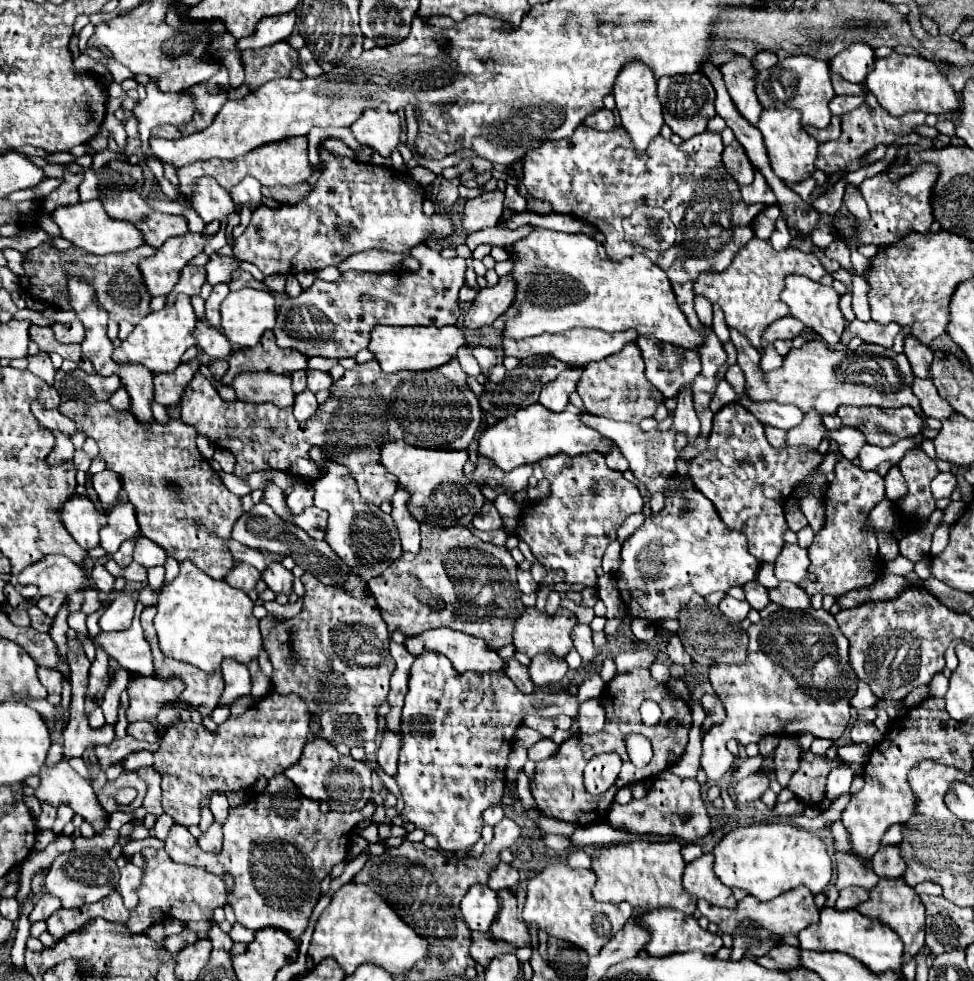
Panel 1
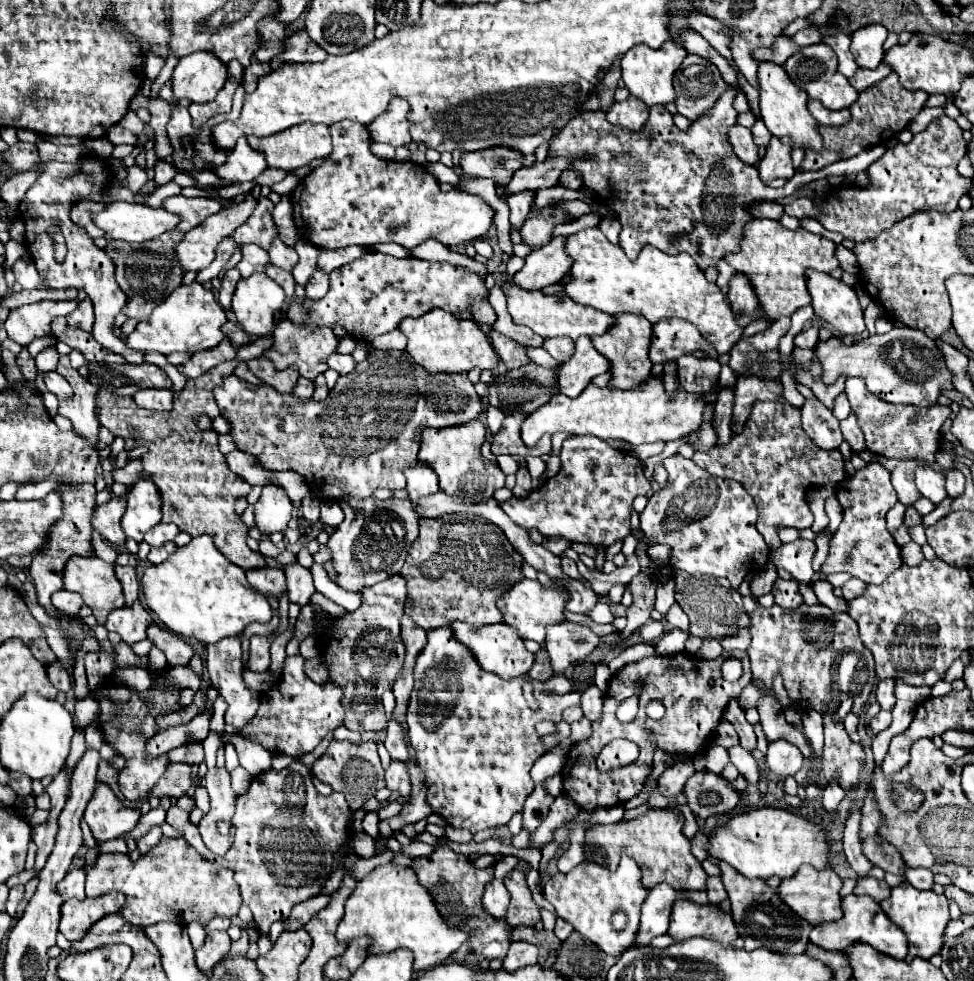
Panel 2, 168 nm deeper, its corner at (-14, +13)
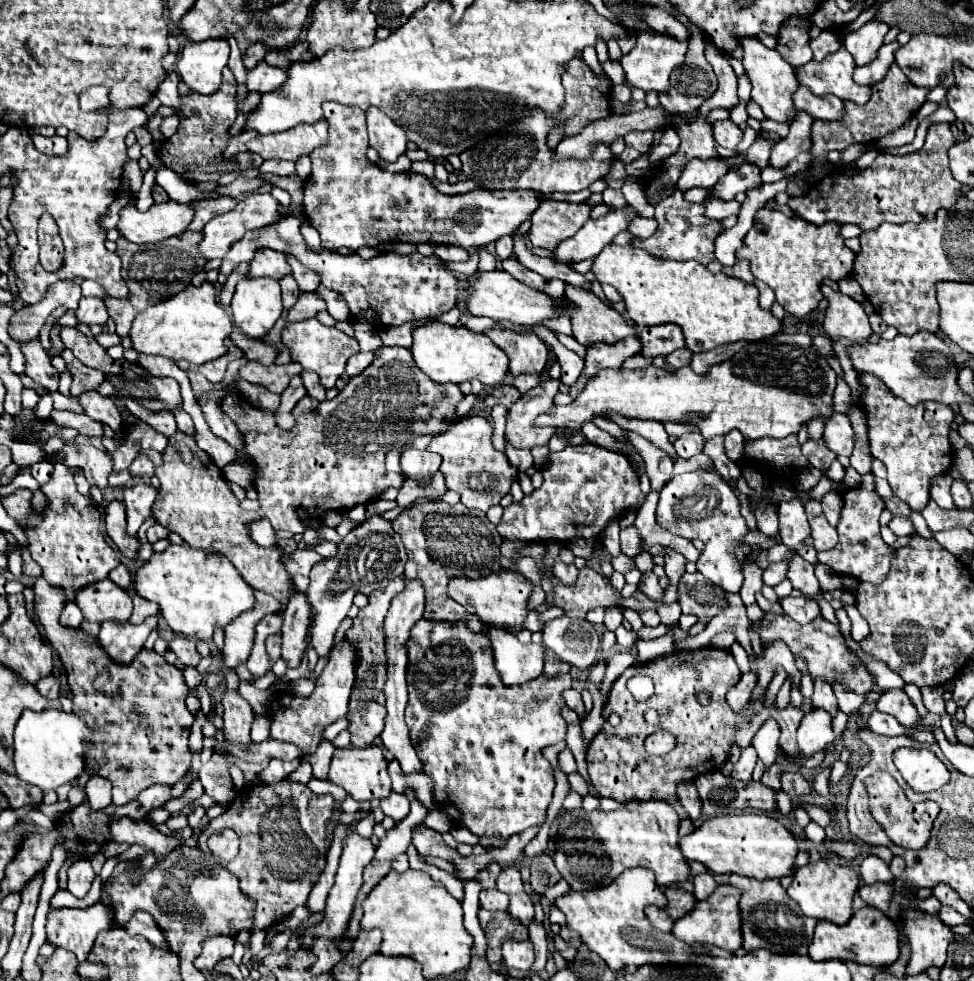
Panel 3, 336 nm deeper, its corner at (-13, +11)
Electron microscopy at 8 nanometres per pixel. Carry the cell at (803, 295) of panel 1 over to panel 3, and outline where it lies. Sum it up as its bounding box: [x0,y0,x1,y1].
[820,285,872,343]

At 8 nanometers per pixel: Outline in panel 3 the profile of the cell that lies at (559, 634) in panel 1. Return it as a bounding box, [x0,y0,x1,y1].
[448,569,534,629]

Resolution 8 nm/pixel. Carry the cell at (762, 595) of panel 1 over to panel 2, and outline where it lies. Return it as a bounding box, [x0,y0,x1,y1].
[773,579,803,609]

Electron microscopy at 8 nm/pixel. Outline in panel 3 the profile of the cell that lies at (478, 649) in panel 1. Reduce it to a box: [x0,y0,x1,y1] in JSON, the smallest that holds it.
[486,627,546,685]

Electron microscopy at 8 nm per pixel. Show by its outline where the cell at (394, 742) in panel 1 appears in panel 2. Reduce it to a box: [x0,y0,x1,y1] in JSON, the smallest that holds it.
[385,761,411,799]

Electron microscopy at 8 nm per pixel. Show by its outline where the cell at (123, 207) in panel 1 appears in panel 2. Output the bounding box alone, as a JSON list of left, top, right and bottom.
[163,195,223,233]

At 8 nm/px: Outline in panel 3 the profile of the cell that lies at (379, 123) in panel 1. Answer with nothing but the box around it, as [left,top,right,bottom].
[366,107,408,161]

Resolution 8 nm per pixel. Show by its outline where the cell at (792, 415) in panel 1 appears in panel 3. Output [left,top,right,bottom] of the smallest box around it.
[802,437,836,471]

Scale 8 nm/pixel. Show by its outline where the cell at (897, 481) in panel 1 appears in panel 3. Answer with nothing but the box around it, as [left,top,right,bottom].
[930,473,954,509]

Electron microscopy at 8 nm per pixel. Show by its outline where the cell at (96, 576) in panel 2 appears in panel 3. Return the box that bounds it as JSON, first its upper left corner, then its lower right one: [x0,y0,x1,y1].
[76,579,132,623]

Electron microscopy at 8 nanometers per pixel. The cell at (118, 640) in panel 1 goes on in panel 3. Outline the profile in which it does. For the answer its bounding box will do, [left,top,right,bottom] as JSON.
[170,637,200,667]

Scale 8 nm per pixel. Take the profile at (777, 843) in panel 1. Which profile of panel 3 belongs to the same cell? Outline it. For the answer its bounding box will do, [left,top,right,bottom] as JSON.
[680,815,798,879]

